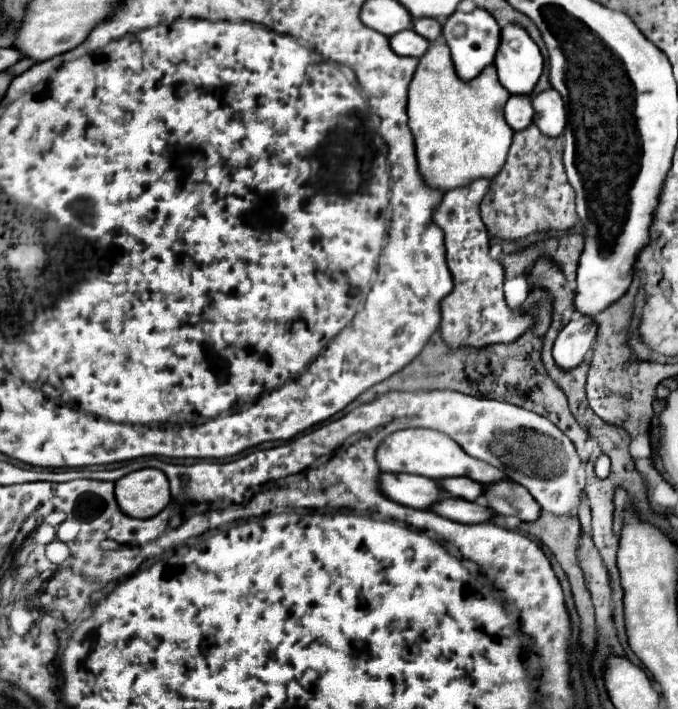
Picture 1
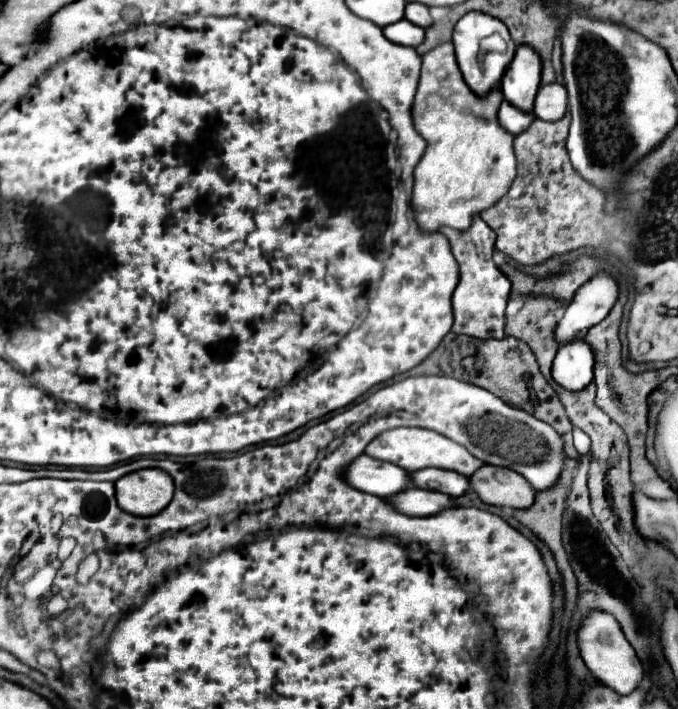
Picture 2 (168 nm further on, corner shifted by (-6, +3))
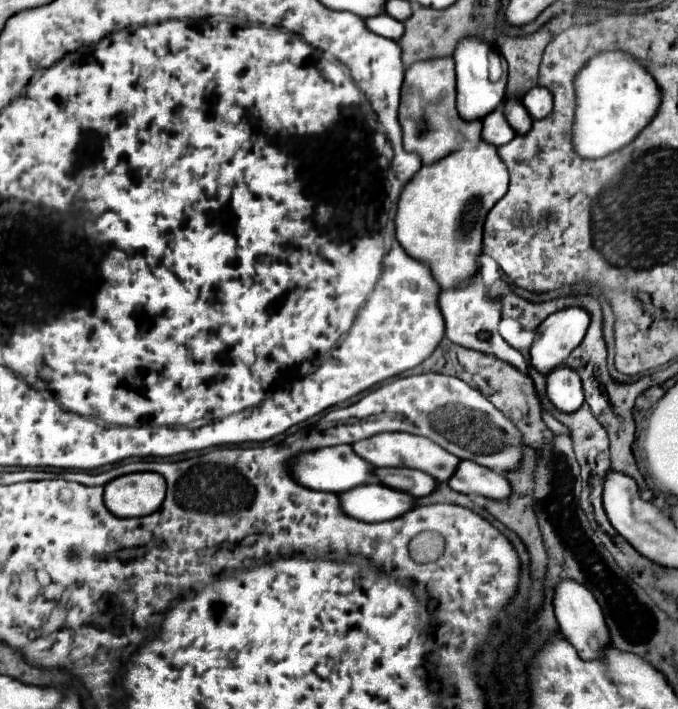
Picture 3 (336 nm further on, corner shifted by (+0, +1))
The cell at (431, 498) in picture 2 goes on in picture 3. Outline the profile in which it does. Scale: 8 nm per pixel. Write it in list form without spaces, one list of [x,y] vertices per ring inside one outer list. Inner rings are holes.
[[[368,482],[338,494],[340,508],[350,518],[362,522],[384,522],[398,518],[414,508],[414,498],[400,490],[392,490],[378,482]]]

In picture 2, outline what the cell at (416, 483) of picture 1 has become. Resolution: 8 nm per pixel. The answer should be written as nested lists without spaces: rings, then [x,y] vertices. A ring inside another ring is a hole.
[[[366,454],[354,460],[354,464],[350,464],[346,476],[350,486],[380,498],[392,498],[412,486],[410,472],[390,462],[372,460]]]

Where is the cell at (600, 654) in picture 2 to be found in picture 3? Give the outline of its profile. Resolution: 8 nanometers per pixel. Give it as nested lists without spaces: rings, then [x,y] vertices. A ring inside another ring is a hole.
[[[560,580],[556,586],[554,586],[554,600],[552,600],[552,606],[554,606],[554,614],[556,614],[556,620],[558,620],[558,626],[560,626],[560,632],[570,640],[570,644],[578,650],[580,658],[584,660],[592,660],[594,658],[594,650],[588,646],[588,638],[590,636],[598,636],[602,640],[610,640],[608,638],[608,630],[604,626],[604,616],[600,614],[600,606],[596,602],[596,598],[592,598],[590,590],[584,588],[580,582],[574,582],[574,580]]]

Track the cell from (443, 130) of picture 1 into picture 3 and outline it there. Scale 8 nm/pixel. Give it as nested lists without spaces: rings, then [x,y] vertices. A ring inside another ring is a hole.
[[[436,58],[416,62],[406,70],[402,100],[398,120],[403,131],[403,147],[406,152],[416,152],[422,158],[422,166],[416,178],[404,186],[398,200],[396,214],[396,240],[412,258],[430,266],[434,280],[440,286],[440,292],[452,290],[472,278],[478,270],[478,256],[482,254],[482,232],[484,220],[490,208],[506,194],[508,190],[508,170],[500,160],[494,146],[488,146],[481,137],[482,120],[466,122],[456,114],[456,82],[452,78],[452,58]]]

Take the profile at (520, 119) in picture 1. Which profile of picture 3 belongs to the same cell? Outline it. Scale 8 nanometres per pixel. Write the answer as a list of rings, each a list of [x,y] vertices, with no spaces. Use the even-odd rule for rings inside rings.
[[[498,106],[496,112],[488,114],[488,118],[484,118],[482,122],[482,138],[488,144],[494,146],[504,146],[506,142],[510,142],[514,138],[514,130],[508,126],[504,114],[502,114],[502,106]]]

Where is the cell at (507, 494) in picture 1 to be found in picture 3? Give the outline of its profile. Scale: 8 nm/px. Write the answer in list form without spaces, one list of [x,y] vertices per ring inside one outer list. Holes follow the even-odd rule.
[[[460,460],[456,472],[448,480],[448,486],[462,494],[476,492],[484,498],[494,498],[494,500],[504,500],[510,494],[510,482],[502,474],[486,466],[480,466],[472,460]]]

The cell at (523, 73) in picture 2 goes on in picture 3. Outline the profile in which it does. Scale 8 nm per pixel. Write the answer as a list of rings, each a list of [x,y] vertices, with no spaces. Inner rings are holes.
[[[516,100],[516,102],[504,102],[504,116],[506,116],[508,124],[512,126],[512,130],[514,130],[518,136],[528,134],[528,130],[532,128],[532,118],[530,118],[530,114],[522,108],[522,102],[520,102],[520,100]]]

